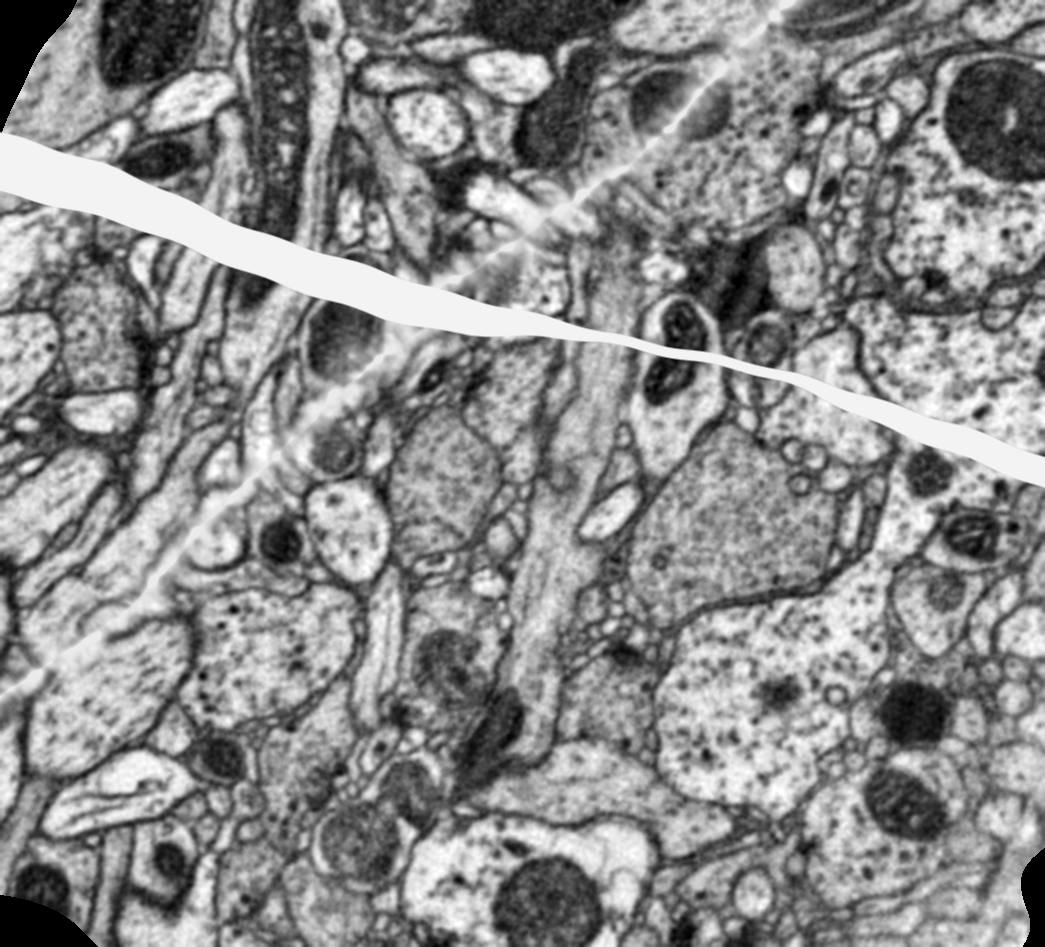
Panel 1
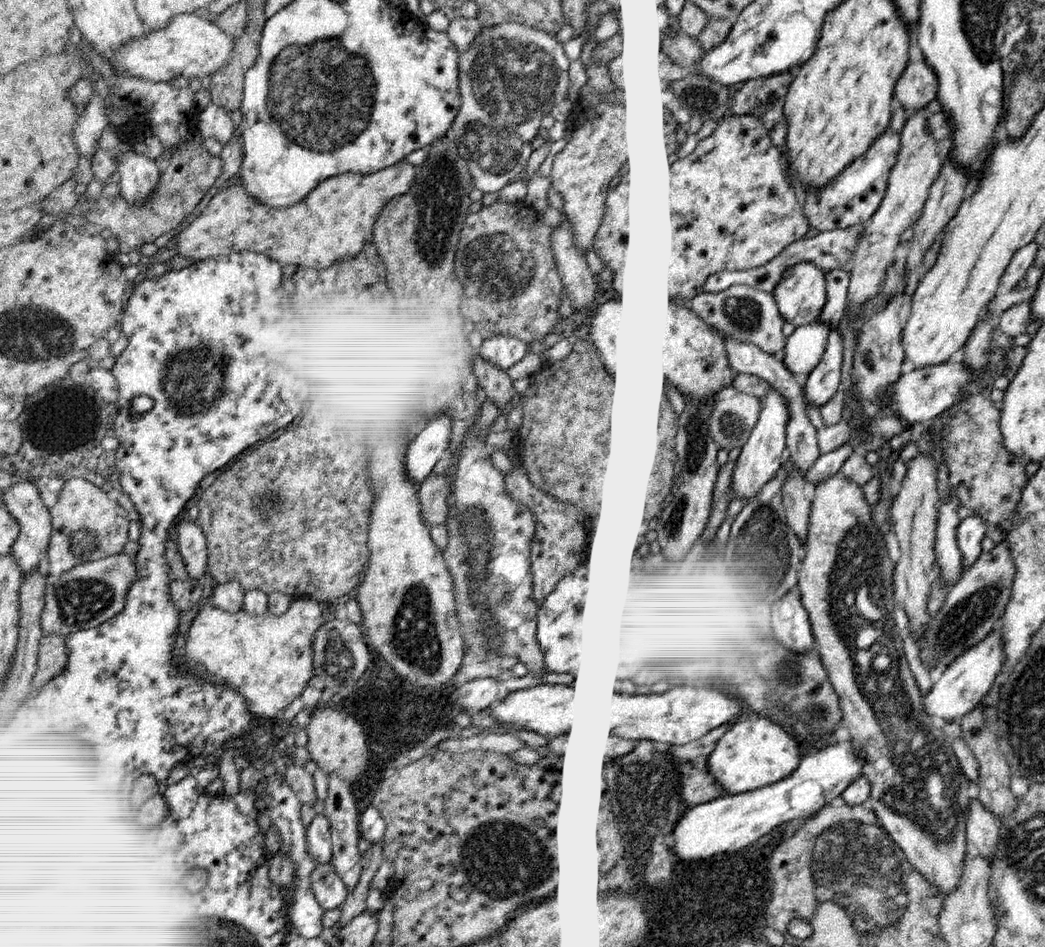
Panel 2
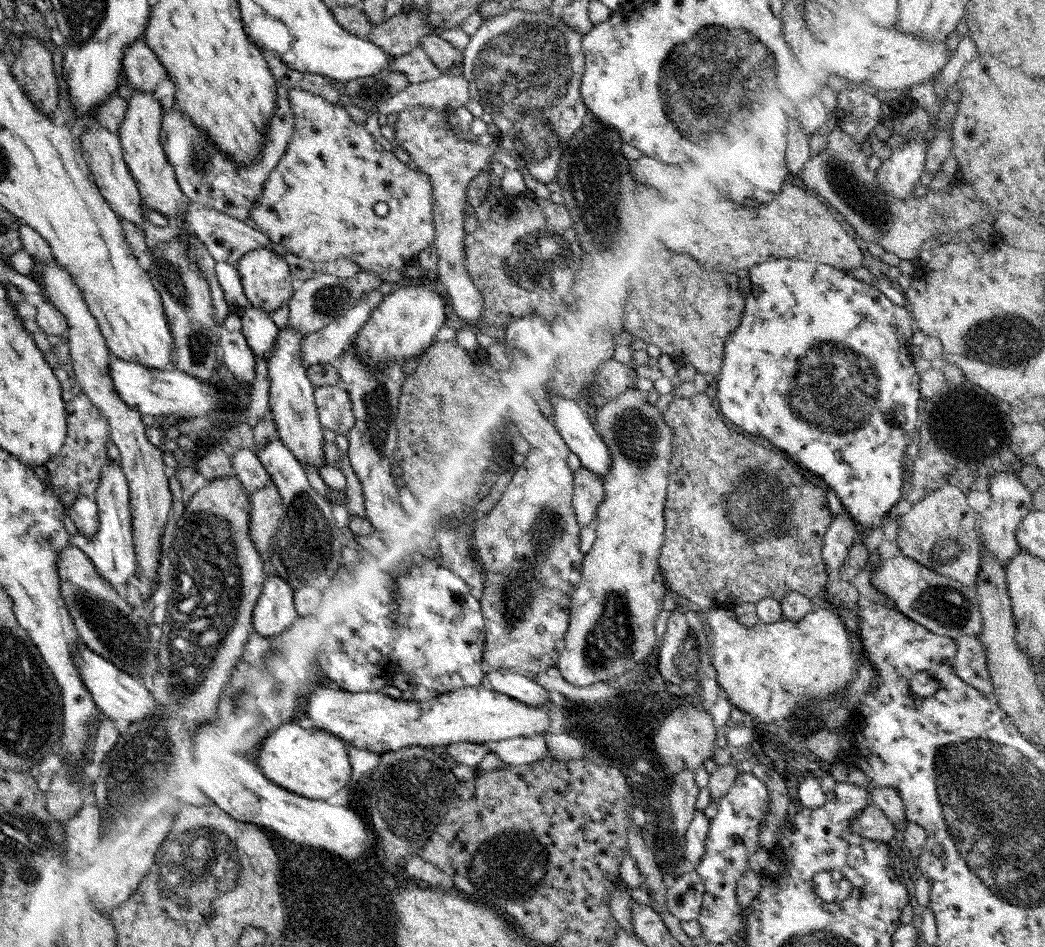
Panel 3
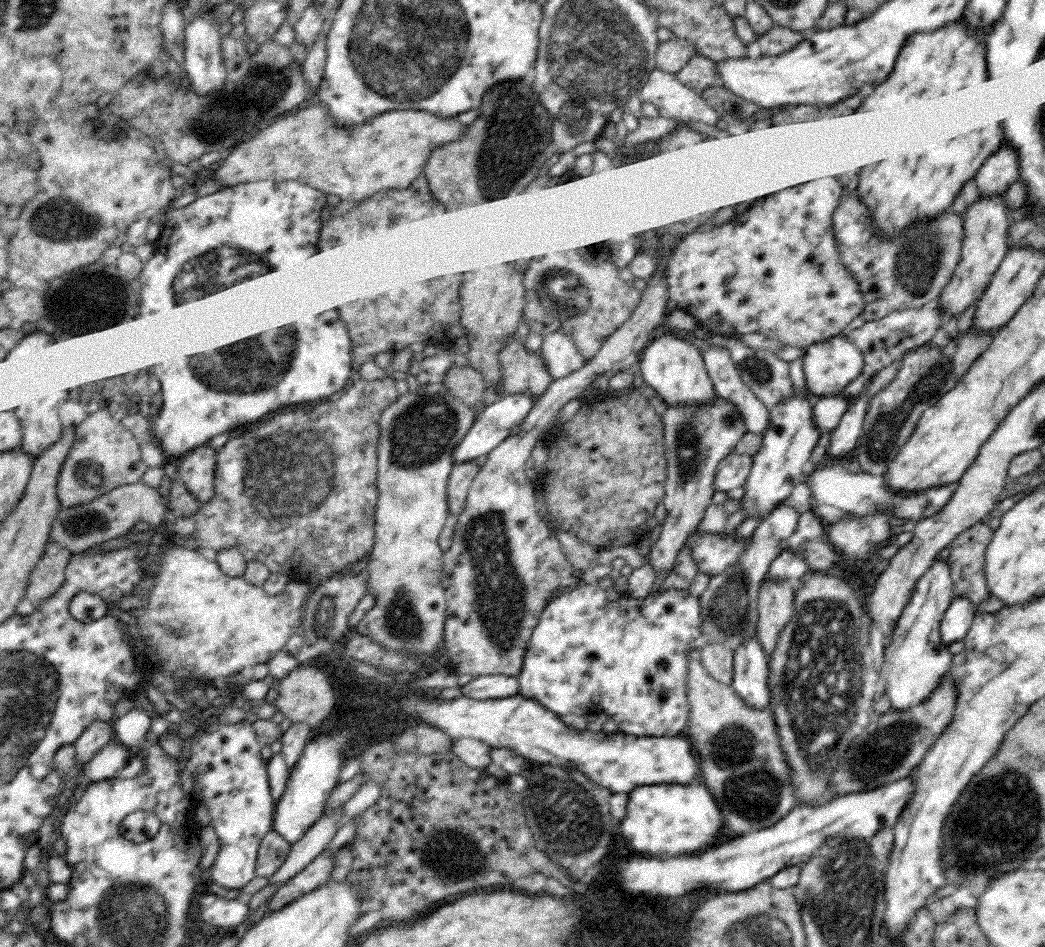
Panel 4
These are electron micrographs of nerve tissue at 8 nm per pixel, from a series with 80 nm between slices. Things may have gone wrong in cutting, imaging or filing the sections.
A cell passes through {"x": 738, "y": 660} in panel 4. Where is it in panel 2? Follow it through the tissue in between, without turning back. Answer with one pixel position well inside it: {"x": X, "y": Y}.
{"x": 791, "y": 624}

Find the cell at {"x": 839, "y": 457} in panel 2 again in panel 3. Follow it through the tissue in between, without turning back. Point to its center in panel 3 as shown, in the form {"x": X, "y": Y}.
{"x": 247, "y": 466}

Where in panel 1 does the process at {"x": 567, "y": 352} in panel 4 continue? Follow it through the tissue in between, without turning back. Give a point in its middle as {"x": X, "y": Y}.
{"x": 491, "y": 582}

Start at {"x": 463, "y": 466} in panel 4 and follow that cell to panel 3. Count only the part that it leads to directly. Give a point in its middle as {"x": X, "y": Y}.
{"x": 587, "y": 491}

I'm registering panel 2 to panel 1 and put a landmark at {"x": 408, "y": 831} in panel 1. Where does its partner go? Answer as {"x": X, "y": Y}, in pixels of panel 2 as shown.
{"x": 476, "y": 113}

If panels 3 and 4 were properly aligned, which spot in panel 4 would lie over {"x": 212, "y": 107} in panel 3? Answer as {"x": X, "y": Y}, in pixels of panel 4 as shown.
{"x": 913, "y": 212}

